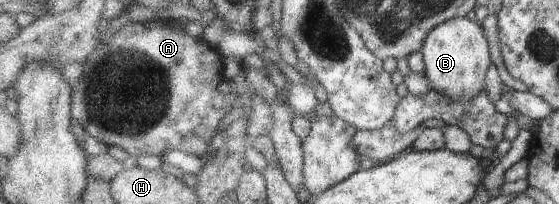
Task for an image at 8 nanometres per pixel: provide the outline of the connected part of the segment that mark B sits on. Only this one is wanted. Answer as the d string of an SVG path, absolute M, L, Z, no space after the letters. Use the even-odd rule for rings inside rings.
M465 16L452 18L432 28L421 48L425 74L428 76L431 89L438 90L444 96L458 102L472 102L485 90L486 74L492 64L492 54L482 25Z

